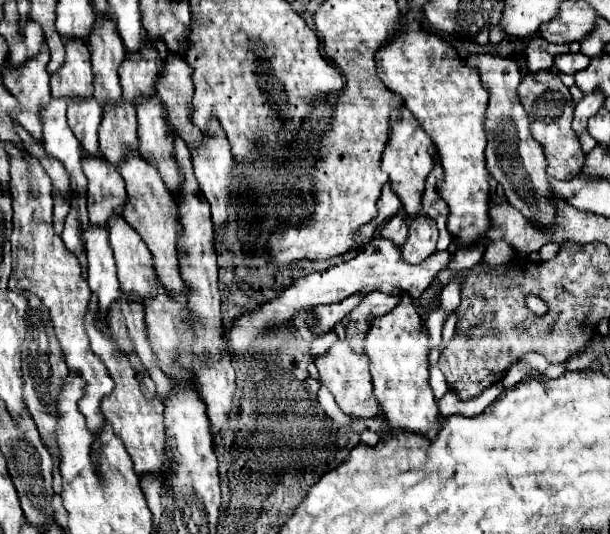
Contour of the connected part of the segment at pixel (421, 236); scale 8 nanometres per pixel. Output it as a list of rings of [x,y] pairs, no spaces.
[[[420,213],[410,221],[408,227],[410,235],[402,247],[402,257],[408,263],[422,263],[424,259],[428,259],[432,253],[436,253],[436,243],[438,243],[438,227],[436,223]]]

